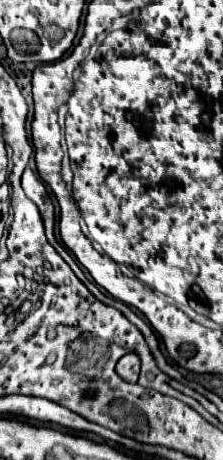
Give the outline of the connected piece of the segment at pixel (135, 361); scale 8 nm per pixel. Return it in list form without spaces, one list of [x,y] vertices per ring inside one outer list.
[[[126,353],[118,365],[116,365],[116,373],[128,381],[128,383],[136,383],[138,381],[138,373],[140,373],[140,359],[134,353]]]

